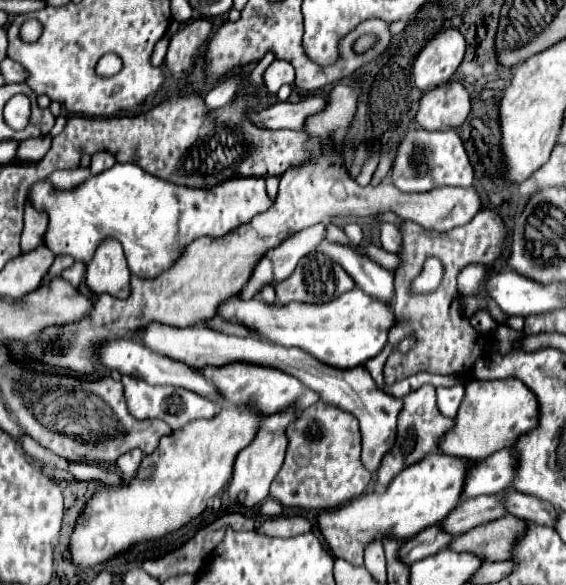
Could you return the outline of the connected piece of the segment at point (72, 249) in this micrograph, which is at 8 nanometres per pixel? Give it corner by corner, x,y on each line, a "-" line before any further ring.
116,163
114,167
92,175
78,187
70,191
54,189
50,179
42,179
28,189
30,205
48,215
48,229
44,235
44,243
54,255
72,255
76,261
88,263
92,259
92,251
106,237
114,237
122,243
124,255
128,259
128,267
138,277
154,277
166,271
184,247
202,237
220,237
228,231
236,229
242,223
248,223
256,213
262,213
270,207
270,199
266,195
264,179
234,179
230,183
222,183
222,187
214,187
214,191
194,191
188,187
174,187
172,183
164,183
162,179
142,171
136,163

